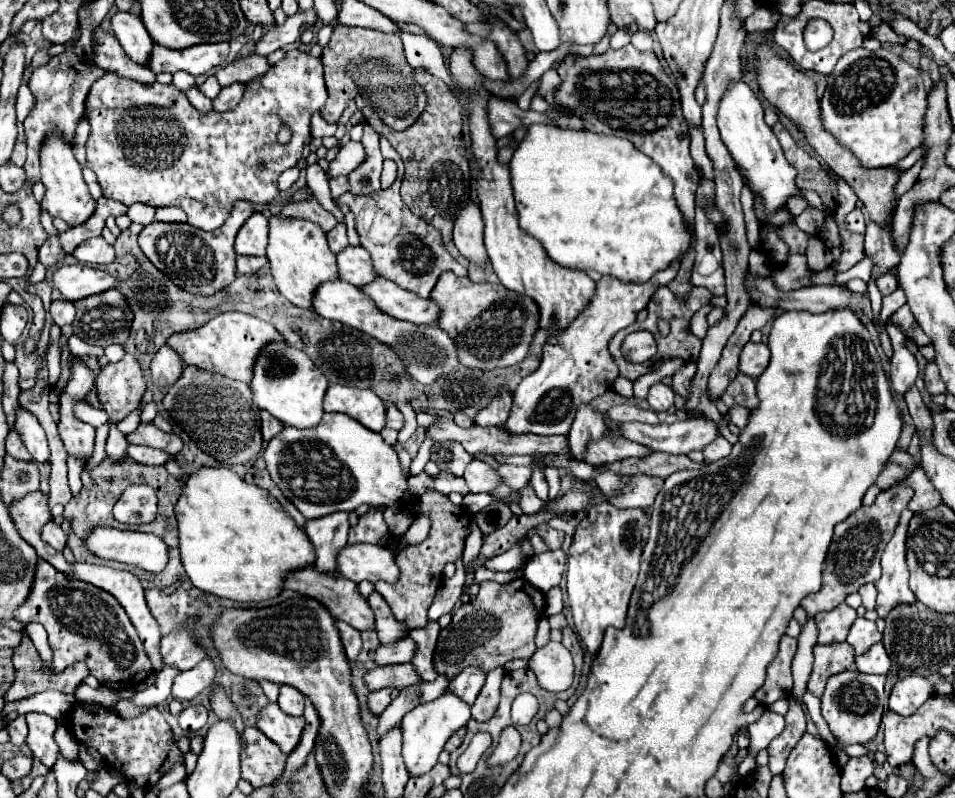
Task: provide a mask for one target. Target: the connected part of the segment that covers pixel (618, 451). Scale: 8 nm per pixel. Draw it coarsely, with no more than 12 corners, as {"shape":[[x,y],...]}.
{"shape":[[602,438],[588,444],[584,460],[600,466],[652,454],[624,438]]}

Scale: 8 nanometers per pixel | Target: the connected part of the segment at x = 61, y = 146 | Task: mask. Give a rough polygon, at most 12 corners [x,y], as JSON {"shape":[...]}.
{"shape":[[64,134],[40,146],[44,210],[78,226],[96,202]]}

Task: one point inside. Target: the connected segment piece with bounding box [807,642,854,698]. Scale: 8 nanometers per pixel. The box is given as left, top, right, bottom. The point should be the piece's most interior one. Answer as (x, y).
(828, 660)

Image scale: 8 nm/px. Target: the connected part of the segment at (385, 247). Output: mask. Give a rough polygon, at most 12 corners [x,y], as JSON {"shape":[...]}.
{"shape":[[388,190],[344,194],[378,276],[428,298],[438,276],[466,276],[440,232]]}

